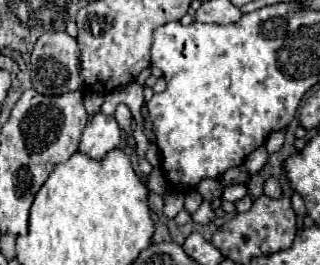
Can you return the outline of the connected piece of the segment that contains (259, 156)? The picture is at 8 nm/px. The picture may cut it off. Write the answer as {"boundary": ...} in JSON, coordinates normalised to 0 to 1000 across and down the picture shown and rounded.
{"boundary":[[[813,551],[813,558],[800,558],[800,566],[769,596],[763,626],[781,642],[781,657],[800,657],[831,611],[838,611],[838,574],[831,574],[825,551]]]}

